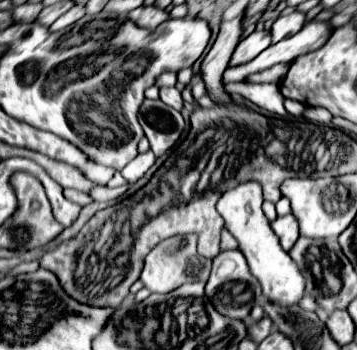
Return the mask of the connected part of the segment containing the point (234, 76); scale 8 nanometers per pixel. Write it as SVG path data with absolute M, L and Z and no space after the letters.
M312 20L308 22L298 34L294 36L288 36L276 44L270 44L262 54L258 54L250 64L242 64L242 66L236 66L236 68L228 68L224 72L224 83L231 82L244 82L250 74L256 74L256 72L262 72L262 70L268 70L276 64L282 64L282 62L292 62L294 58L302 56L302 54L308 54L312 50L318 50L320 46L326 44L326 40L330 38L332 34L332 26L330 22L320 22L320 20Z

